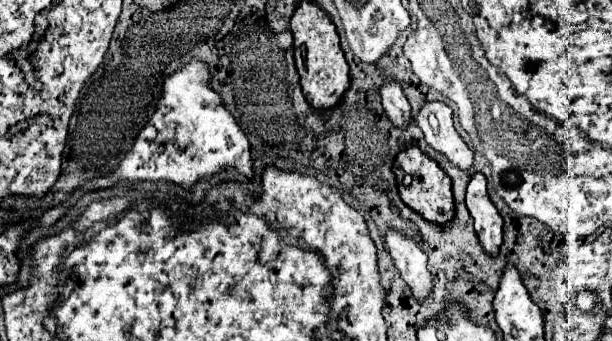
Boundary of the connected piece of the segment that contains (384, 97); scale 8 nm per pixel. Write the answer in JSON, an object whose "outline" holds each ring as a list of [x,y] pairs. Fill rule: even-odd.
{"outline":[[[395,80],[385,82],[385,86],[381,86],[379,90],[381,102],[383,102],[383,110],[387,112],[387,116],[391,118],[391,122],[399,128],[405,128],[409,124],[409,116],[411,116],[411,106],[403,94],[401,84]]]}

